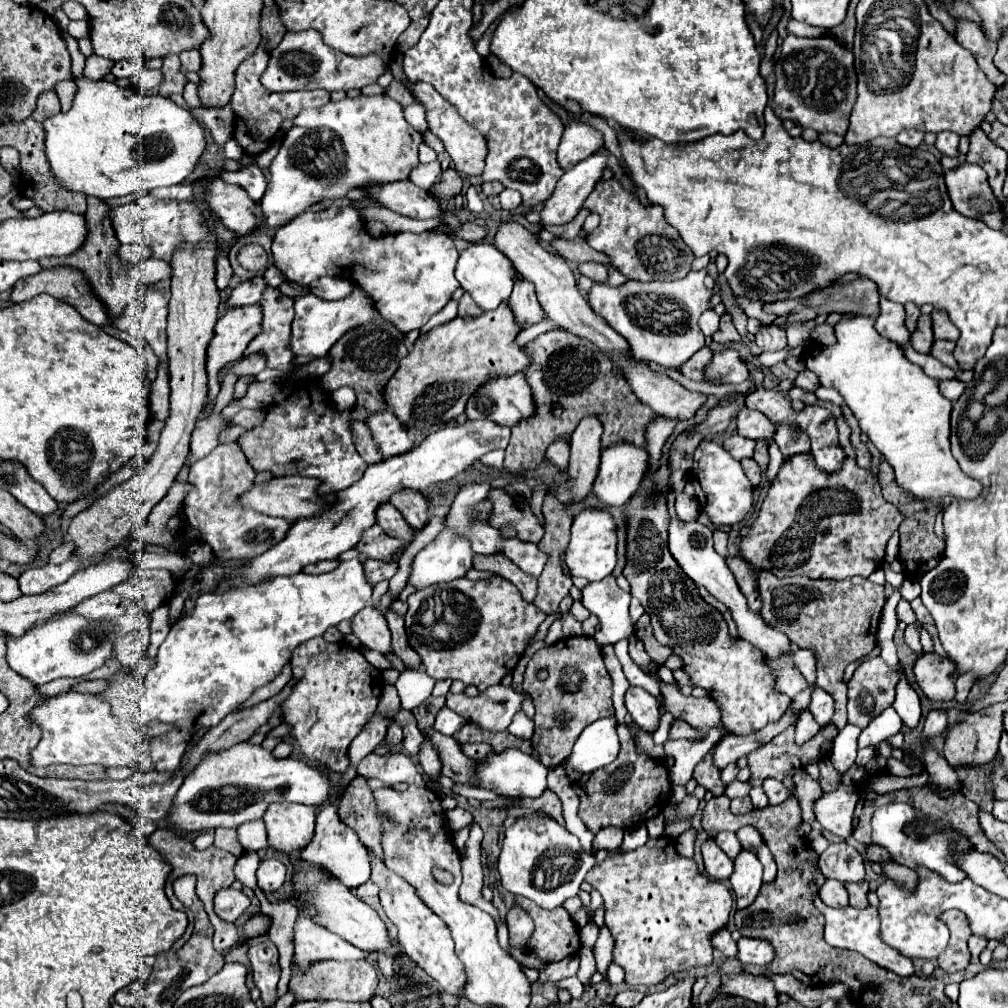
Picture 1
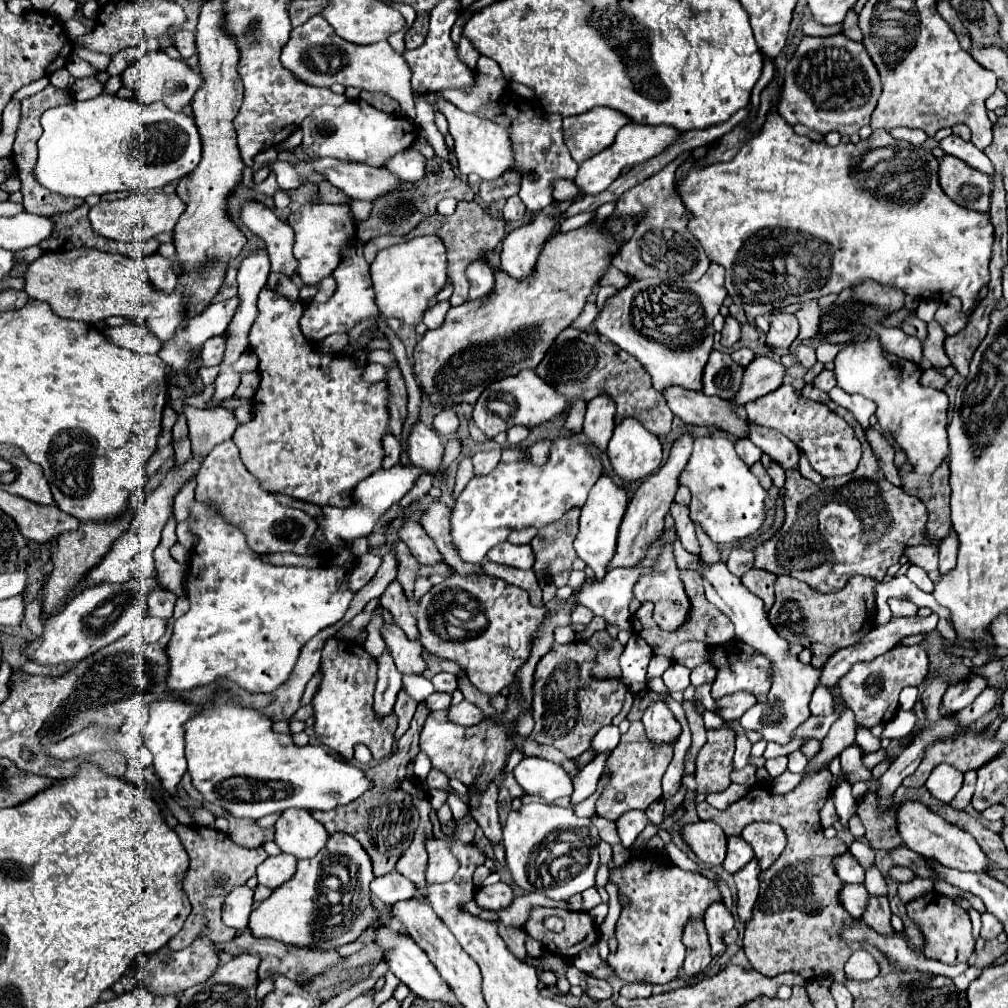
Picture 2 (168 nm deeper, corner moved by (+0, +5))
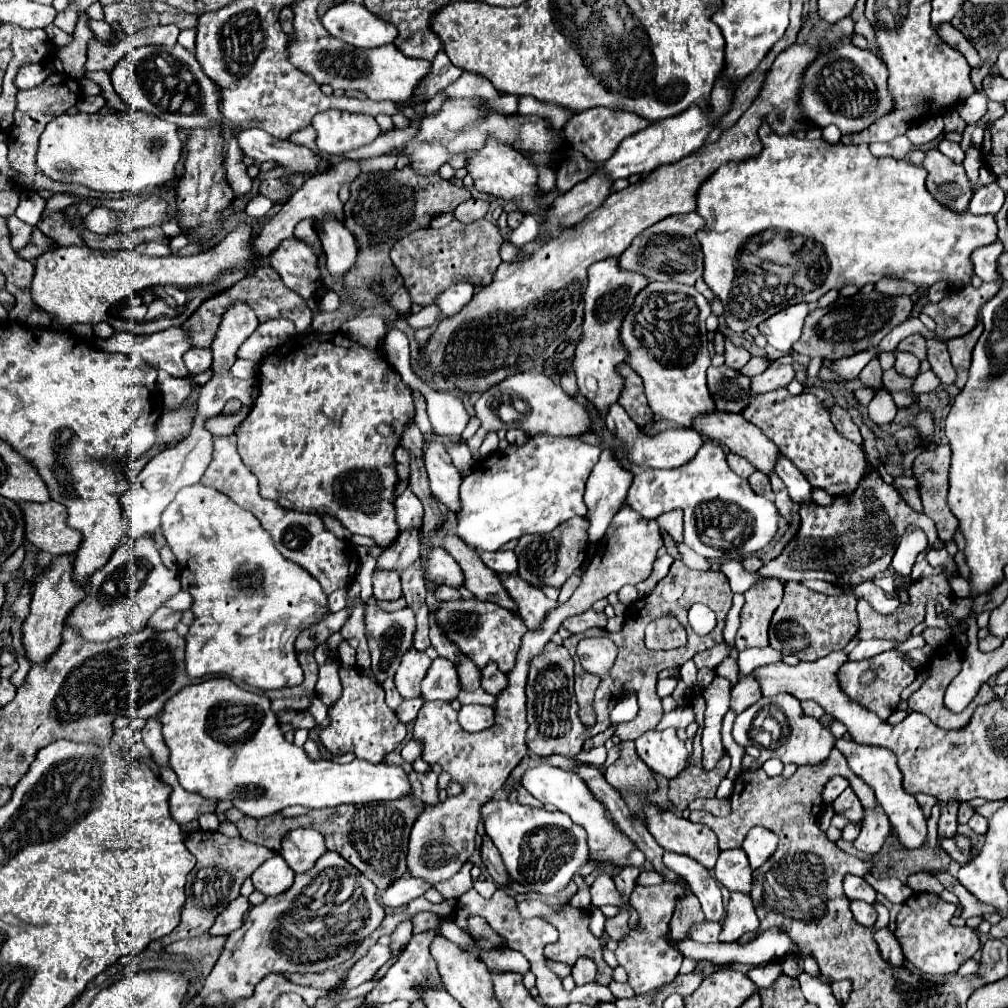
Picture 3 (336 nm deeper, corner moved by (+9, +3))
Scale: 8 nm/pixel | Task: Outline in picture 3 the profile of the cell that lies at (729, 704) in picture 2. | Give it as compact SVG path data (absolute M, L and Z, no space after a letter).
M753 675L743 677L731 691L731 707L735 709L735 713L743 713L747 707L755 705L759 699L761 699L761 689Z

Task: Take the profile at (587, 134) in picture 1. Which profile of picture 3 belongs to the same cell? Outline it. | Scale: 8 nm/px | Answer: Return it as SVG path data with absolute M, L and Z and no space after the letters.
M595 107L575 115L569 119L569 123L565 125L565 137L567 141L577 149L581 151L589 161L593 163L603 163L611 157L611 153L617 151L619 143L625 139L625 137L631 137L635 135L637 131L645 129L647 125L651 125L647 119L635 115L635 113L613 110L607 107Z

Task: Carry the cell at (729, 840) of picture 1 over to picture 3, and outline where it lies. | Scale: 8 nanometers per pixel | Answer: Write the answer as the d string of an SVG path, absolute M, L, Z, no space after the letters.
M731 849L731 851L721 851L719 861L715 865L715 877L719 883L723 883L731 893L739 891L749 895L751 893L751 867L747 861L747 855L743 849Z

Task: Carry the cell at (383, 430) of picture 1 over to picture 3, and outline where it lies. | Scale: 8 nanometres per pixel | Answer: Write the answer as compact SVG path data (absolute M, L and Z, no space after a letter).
M437 441L425 443L425 467L429 473L433 497L439 503L443 503L449 511L459 513L461 511L459 487L461 487L463 475L453 465L443 443L437 443Z

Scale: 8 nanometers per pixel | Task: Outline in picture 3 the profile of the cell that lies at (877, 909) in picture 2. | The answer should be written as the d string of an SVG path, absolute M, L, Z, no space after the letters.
M881 929L873 935L875 935L875 941L879 945L881 957L893 967L903 967L905 965L905 955L903 955L903 949L901 949L897 937L889 929Z

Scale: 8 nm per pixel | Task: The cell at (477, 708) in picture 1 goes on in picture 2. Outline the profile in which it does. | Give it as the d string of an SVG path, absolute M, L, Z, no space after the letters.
M432 693L428 699L426 699L426 705L436 711L436 709L446 709L448 705L452 703L452 695L450 693Z

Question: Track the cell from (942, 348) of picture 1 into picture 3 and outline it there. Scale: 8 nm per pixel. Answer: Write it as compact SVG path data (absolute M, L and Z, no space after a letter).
M979 323L971 333L963 335L963 337L953 337L947 341L947 347L949 347L949 353L951 353L951 361L957 369L957 387L963 389L965 383L967 383L967 377L969 377L969 365L971 365L971 353L973 353L973 347L979 339L979 335L983 333L983 325Z

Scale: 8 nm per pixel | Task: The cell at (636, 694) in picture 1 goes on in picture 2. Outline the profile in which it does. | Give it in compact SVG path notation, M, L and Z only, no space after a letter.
M650 701L642 715L642 723L646 727L648 739L656 743L672 743L680 735L680 723L672 715L672 711L662 701Z

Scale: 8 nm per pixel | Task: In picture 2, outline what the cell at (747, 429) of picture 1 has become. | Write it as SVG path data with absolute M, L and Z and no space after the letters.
M748 423L748 439L758 445L770 459L778 461L784 469L798 467L798 447L780 431L768 429L756 423Z

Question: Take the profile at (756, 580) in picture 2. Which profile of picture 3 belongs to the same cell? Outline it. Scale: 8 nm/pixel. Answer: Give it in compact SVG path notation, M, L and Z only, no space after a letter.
M763 579L745 593L745 605L741 609L741 627L737 631L737 651L749 647L767 647L767 629L775 609L781 605L785 583L779 579Z

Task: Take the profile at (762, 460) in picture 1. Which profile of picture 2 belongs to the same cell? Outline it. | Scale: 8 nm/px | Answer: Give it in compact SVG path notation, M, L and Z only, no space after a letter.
M768 455L762 457L762 463L764 463L768 475L772 477L772 483L774 483L776 487L782 487L782 485L784 485L784 469L782 469L776 461L772 461Z

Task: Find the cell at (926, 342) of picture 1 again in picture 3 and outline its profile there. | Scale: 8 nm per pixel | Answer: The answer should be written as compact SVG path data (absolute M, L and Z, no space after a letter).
M929 339L927 341L927 351L929 351L929 363L931 363L931 371L945 383L945 385L953 385L957 379L957 373L951 365L951 357L947 351L947 345L943 341L935 341Z

